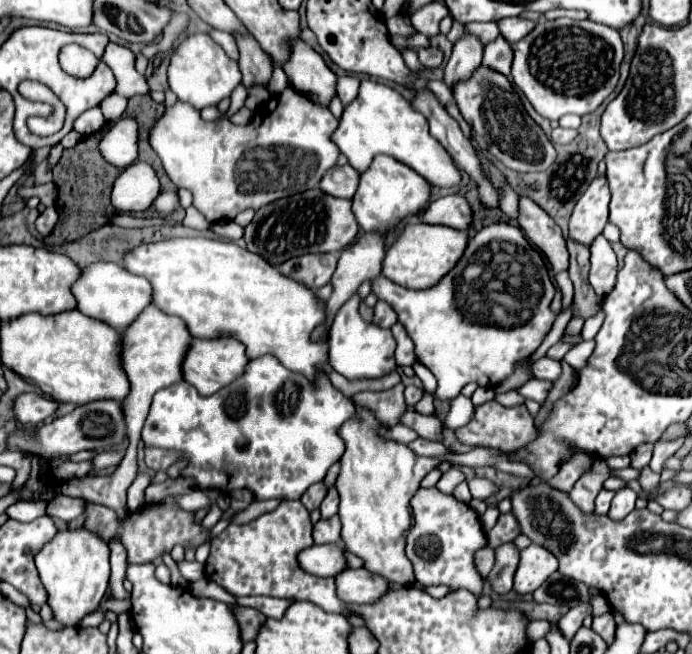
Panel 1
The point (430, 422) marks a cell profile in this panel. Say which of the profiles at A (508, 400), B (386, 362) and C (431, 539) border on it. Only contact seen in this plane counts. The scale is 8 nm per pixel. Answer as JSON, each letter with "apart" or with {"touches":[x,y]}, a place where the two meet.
{"A":"apart","B":"apart","C":"apart"}

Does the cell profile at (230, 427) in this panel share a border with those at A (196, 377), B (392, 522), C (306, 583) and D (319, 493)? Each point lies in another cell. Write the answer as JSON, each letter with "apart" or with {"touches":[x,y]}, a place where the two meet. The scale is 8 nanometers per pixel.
{"A":{"touches":[217,390]},"B":{"touches":[340,433]},"C":{"touches":[291,500]},"D":{"touches":[310,486]}}

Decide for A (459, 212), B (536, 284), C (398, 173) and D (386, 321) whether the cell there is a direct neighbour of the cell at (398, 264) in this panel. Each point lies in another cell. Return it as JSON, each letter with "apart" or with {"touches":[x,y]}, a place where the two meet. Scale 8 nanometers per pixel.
{"A":{"touches":[441,224]},"B":{"touches":[429,286]},"C":{"touches":[404,224]},"D":"apart"}

